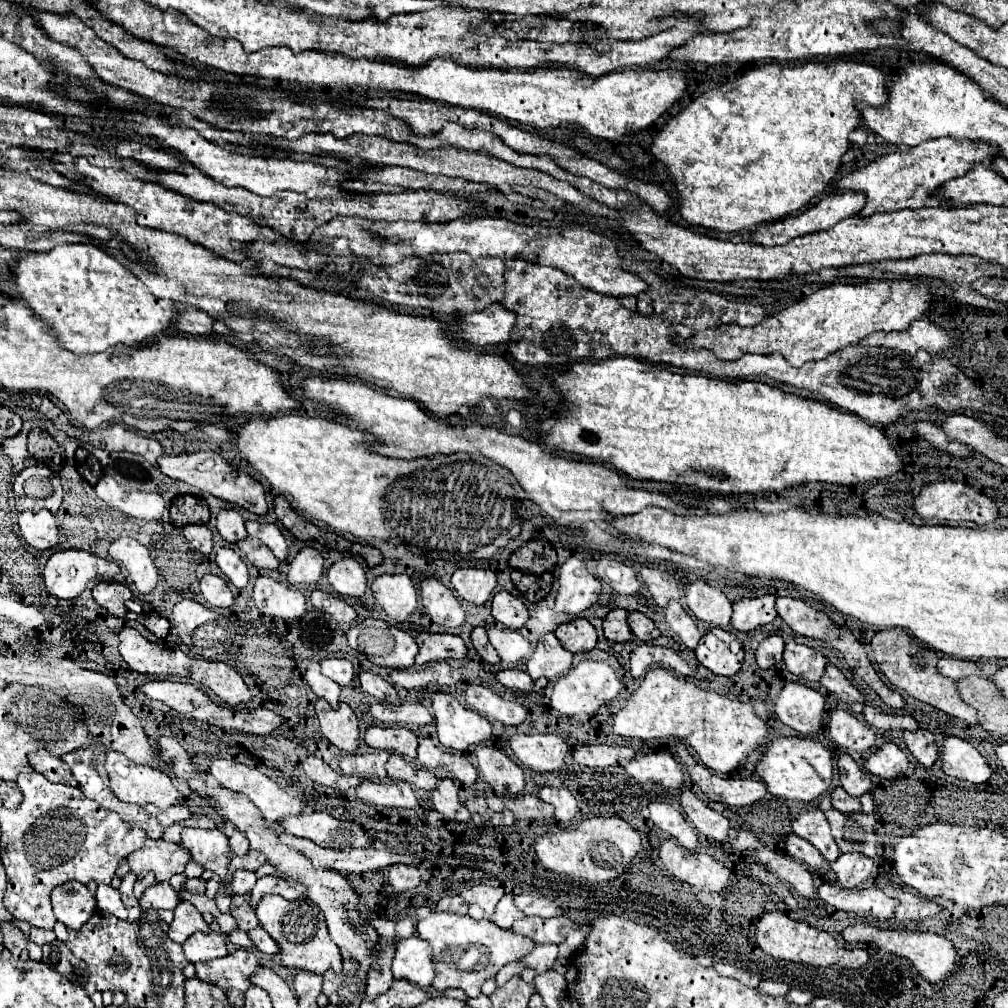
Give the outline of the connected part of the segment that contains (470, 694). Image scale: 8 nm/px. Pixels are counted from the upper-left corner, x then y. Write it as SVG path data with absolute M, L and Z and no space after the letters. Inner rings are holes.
M478 684L470 686L464 696L466 696L468 706L474 712L478 712L486 718L494 718L506 726L518 726L528 716L528 710L524 706L510 702L510 700L504 700L504 698L496 696L492 690L478 686Z

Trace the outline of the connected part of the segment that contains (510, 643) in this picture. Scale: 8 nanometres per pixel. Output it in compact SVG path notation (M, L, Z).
M490 626L488 640L498 652L500 660L504 662L518 662L522 658L528 658L534 652L534 646L520 632L510 630L510 628Z

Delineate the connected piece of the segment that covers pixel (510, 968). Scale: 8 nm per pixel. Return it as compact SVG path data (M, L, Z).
M512 962L512 964L506 964L498 974L496 974L496 984L500 986L500 984L504 984L504 982L508 982L512 976L518 976L518 974L522 974L522 970L524 970L526 966L522 964L522 962Z

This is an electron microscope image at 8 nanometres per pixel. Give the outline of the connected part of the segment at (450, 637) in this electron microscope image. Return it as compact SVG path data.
M422 632L416 638L420 652L416 656L416 664L426 664L432 660L446 660L446 658L464 658L466 644L460 636L454 634L428 634Z

